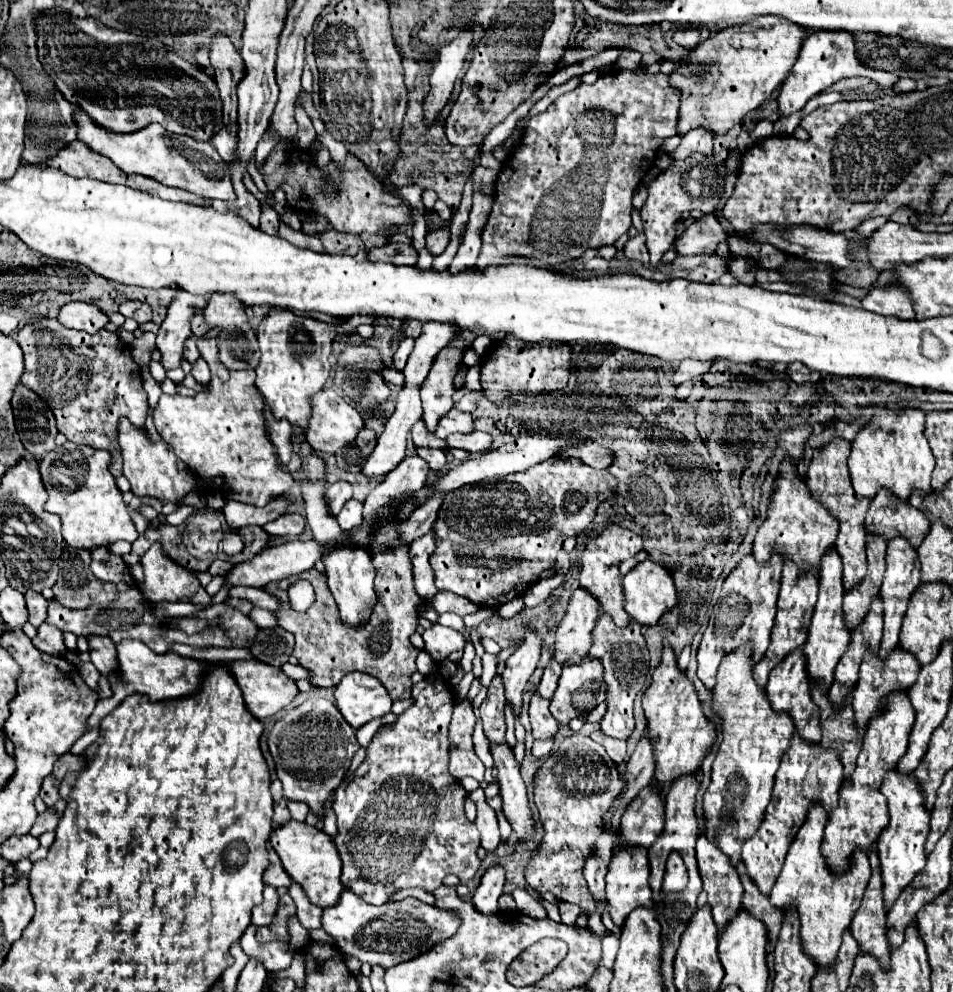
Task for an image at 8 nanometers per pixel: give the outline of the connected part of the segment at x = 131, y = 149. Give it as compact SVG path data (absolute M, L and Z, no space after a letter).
M74 106L74 118L78 124L78 140L88 144L98 154L104 154L124 172L134 172L148 176L164 186L174 186L198 194L202 198L218 200L236 200L230 168L220 158L216 148L210 142L196 142L190 136L178 136L168 130L162 130L160 124L150 124L134 134L110 134L108 130L96 126L78 106Z

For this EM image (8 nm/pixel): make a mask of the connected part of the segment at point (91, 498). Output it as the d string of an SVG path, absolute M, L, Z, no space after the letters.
M66 442L62 448L48 452L40 460L42 484L48 492L48 502L44 508L62 518L64 540L76 550L110 546L118 540L134 542L138 538L128 508L122 500L122 492L116 488L116 482L108 472L108 464L110 454L106 450L96 452L96 448L76 446L74 442Z

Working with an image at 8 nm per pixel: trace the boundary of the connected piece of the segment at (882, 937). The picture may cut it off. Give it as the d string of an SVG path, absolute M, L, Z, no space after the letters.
M876 848L870 850L870 864L872 878L862 898L862 904L852 918L850 934L854 934L860 952L870 950L870 954L874 954L874 958L880 958L882 966L886 966L886 962L890 962L890 948L886 940L886 912L882 900L882 880L878 872Z

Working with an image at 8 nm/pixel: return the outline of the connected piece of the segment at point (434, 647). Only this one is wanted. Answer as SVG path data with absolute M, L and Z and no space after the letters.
M440 624L424 630L422 638L424 638L424 650L432 656L434 662L442 662L448 658L448 654L464 648L462 634Z

